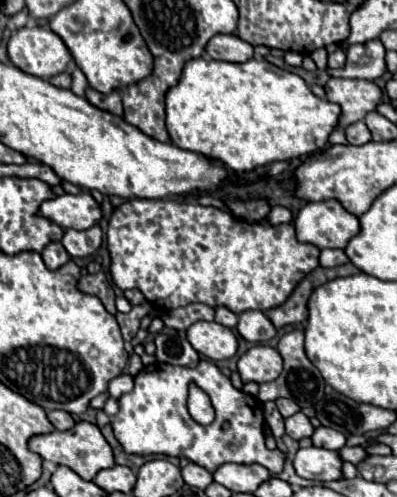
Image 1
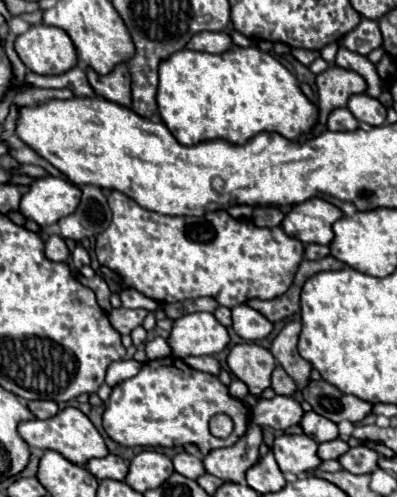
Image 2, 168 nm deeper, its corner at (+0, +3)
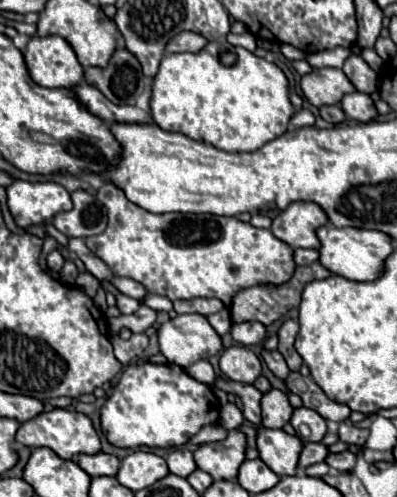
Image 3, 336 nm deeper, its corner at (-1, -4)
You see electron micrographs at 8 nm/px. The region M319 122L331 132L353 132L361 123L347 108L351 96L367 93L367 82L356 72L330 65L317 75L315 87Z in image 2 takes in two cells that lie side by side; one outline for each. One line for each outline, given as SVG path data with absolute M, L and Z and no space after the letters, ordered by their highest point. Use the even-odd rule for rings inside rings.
M330 65L328 70L317 75L315 87L316 105L319 108L319 122L327 126L333 110L347 107L351 96L367 93L367 82L356 72Z
M347 107L333 110L327 121L327 130L331 132L353 132L361 127L361 123Z

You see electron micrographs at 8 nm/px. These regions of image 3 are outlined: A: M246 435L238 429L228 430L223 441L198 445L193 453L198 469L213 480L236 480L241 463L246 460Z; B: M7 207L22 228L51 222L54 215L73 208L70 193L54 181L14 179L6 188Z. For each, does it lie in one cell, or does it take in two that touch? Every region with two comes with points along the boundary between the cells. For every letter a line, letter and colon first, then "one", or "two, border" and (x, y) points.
A: one
B: one

